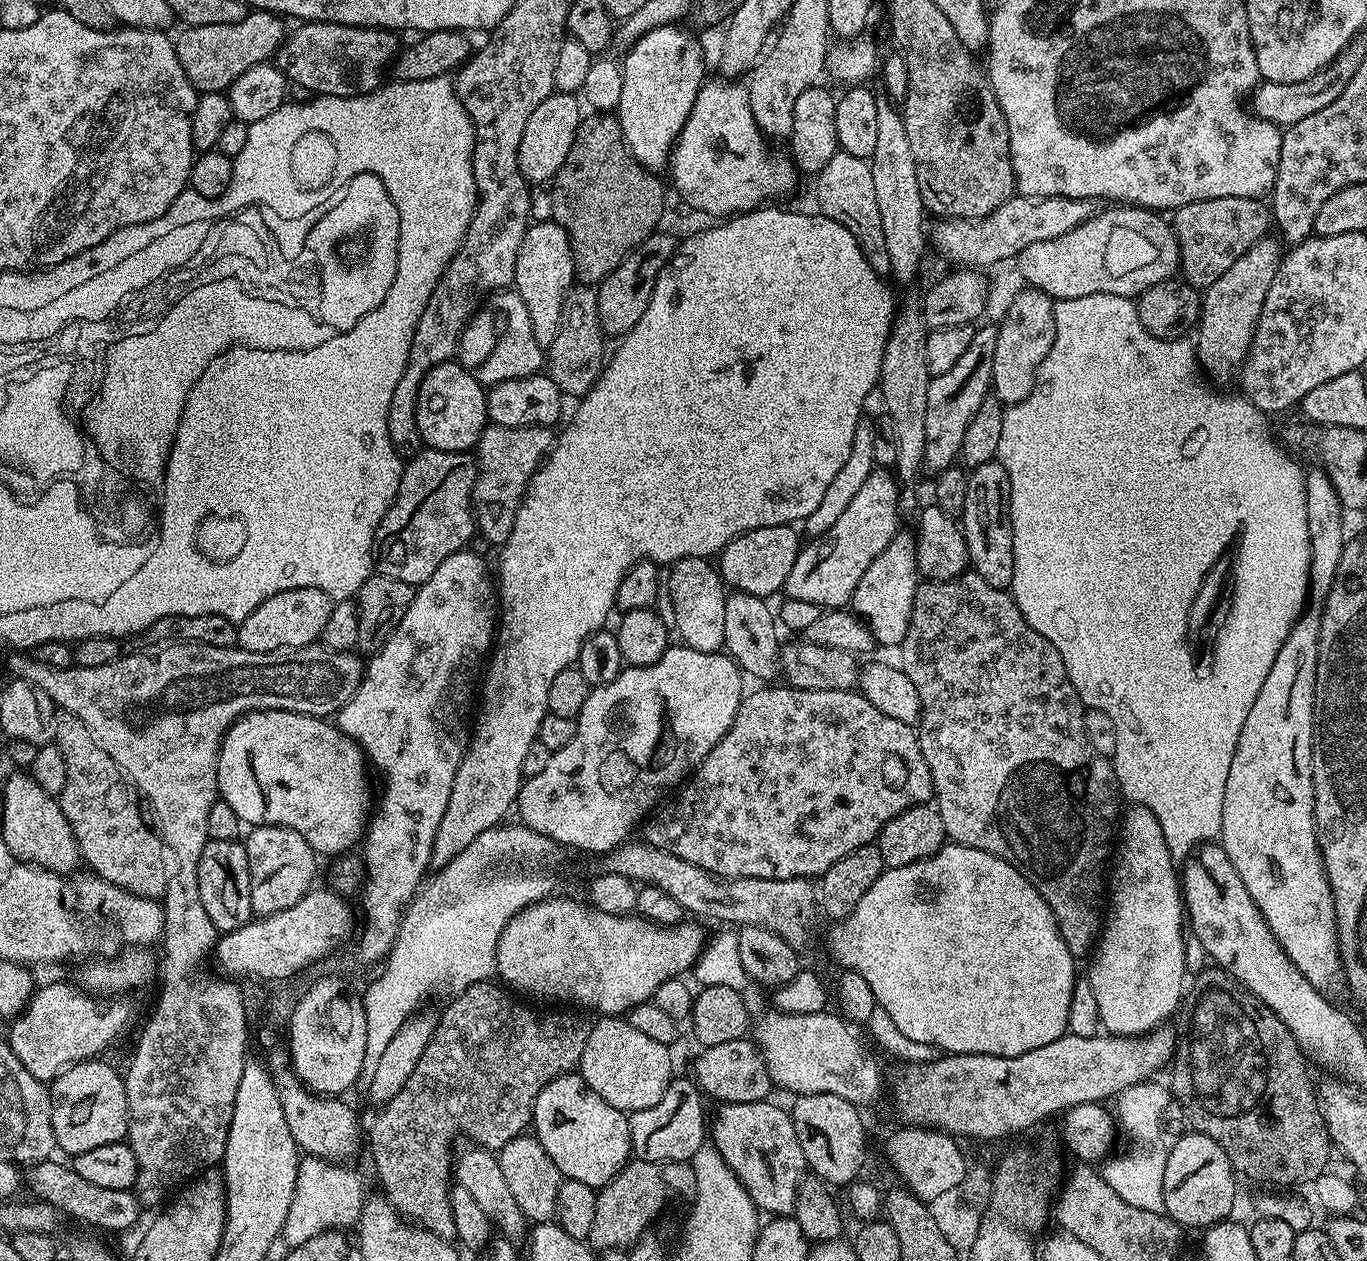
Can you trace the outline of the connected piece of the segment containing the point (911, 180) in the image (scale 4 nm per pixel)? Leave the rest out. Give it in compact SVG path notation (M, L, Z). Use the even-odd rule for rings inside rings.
M886 96L877 97L877 145L869 159L873 175L874 194L877 195L878 212L881 215L882 232L886 239L886 251L890 253L890 276L893 281L908 284L920 272L924 264L924 242L928 232L924 230L926 209L918 186L914 154L906 135L901 111Z

